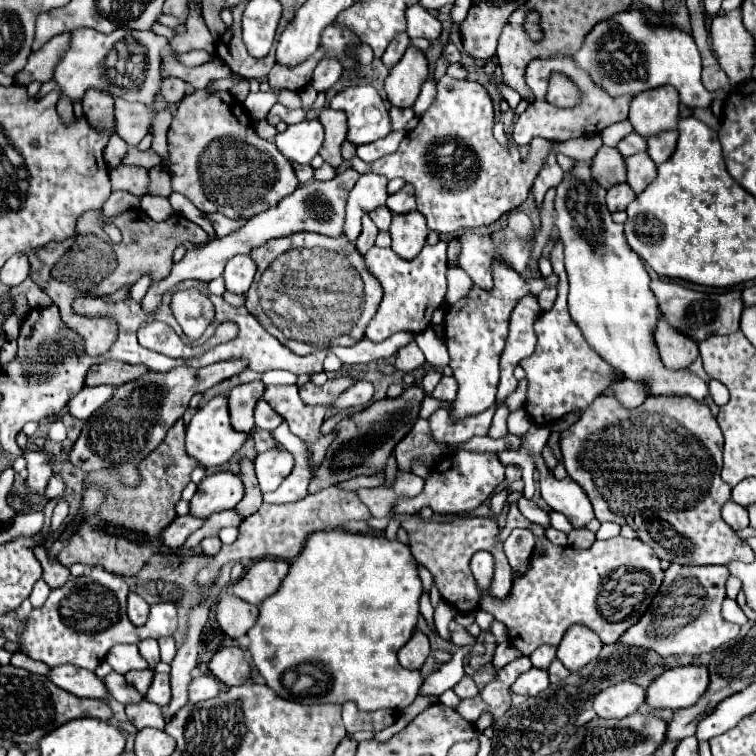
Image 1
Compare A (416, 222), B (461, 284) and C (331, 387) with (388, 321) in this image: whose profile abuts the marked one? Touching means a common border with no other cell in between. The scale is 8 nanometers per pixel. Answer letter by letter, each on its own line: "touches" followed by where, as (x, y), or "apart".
A: touches (402, 257)
B: touches (447, 285)
C: apart

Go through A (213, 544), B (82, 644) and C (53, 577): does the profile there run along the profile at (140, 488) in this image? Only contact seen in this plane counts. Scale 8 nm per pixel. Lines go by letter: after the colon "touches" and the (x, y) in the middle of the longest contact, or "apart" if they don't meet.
A: apart
B: touches (105, 570)
C: touches (62, 564)

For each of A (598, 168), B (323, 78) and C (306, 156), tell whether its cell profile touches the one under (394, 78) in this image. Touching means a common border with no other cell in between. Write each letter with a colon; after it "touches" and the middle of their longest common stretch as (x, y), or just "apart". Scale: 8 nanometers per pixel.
A: apart
B: apart
C: apart

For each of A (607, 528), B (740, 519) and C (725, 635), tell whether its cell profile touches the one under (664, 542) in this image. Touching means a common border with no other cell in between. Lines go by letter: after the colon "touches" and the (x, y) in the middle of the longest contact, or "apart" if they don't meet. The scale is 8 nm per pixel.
A: touches (611, 521)
B: touches (722, 516)
C: touches (699, 565)

